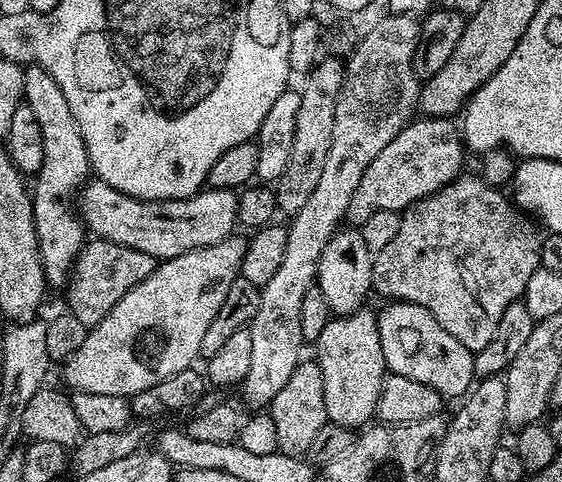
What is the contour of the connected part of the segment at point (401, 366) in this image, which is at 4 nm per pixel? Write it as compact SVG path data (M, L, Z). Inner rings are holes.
M392 302L382 312L378 312L381 353L387 361L390 374L409 377L429 385L444 397L450 395L466 396L476 382L475 357L472 351L465 349L453 333L446 331L425 309L416 303Z

